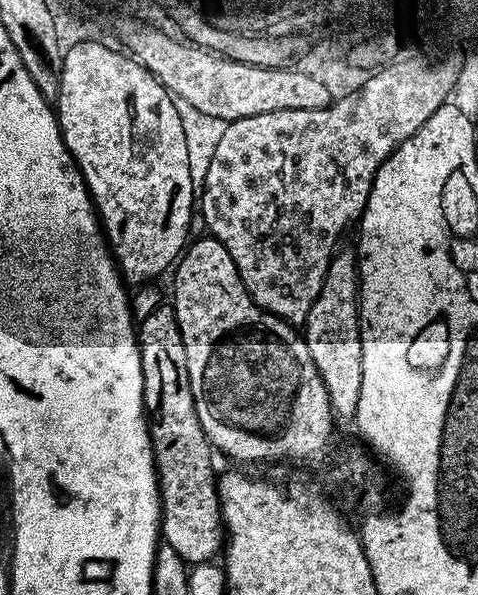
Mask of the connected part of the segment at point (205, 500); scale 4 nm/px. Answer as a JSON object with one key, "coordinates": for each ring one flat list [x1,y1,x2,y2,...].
{"coordinates":[[163,305,137,324,138,348,142,354,144,375,144,401,150,429,150,444,154,450,154,470,158,472,158,497,160,500,160,535,165,543,172,545,187,565,209,563,214,554,224,547,222,526,222,500,218,498,219,476,214,475,215,452,210,439,200,425,200,417,194,412,194,398,188,381,188,357,184,357,184,341,176,321,173,306]]}

